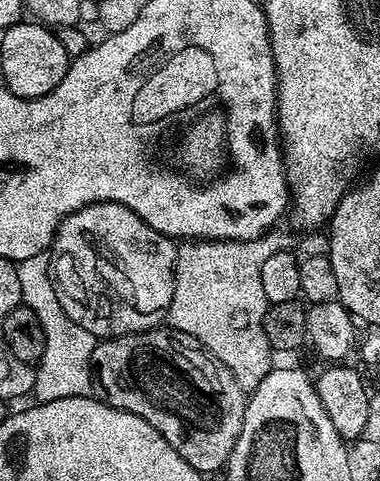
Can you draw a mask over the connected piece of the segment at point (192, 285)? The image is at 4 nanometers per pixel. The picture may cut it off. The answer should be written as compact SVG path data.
M270 232L263 238L242 242L185 240L177 247L175 292L169 309L168 325L179 332L187 332L187 336L196 340L210 358L229 369L239 388L246 392L259 388L259 384L263 384L263 376L267 376L275 366L275 351L265 335L265 314L270 305L263 296L261 269L267 256L286 245L284 236L277 233Z

